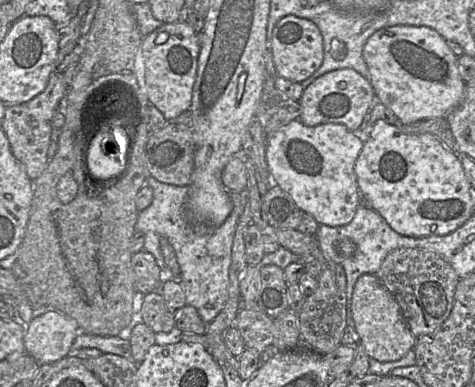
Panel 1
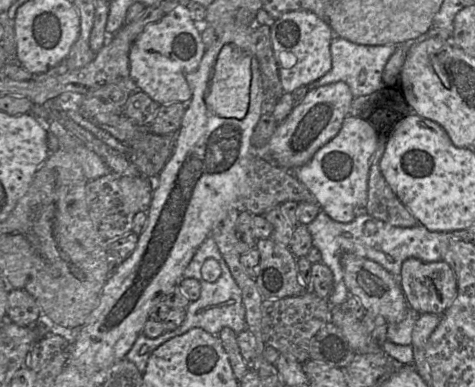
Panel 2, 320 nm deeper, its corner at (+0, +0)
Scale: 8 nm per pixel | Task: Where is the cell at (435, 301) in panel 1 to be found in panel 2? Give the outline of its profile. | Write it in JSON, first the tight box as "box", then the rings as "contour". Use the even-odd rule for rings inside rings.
{"box":[401,258,457,315],"contour":[[[417,258],[406,259],[401,267],[401,289],[408,305],[419,314],[442,315],[457,296],[457,280],[450,265],[444,260],[423,262]]]}

